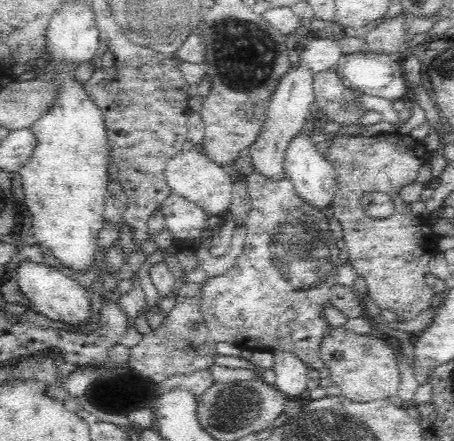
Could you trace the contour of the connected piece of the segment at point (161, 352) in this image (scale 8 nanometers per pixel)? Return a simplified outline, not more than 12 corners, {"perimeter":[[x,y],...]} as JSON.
{"perimeter":[[186,282],[165,324],[130,349],[153,381],[209,369],[217,343]]}

